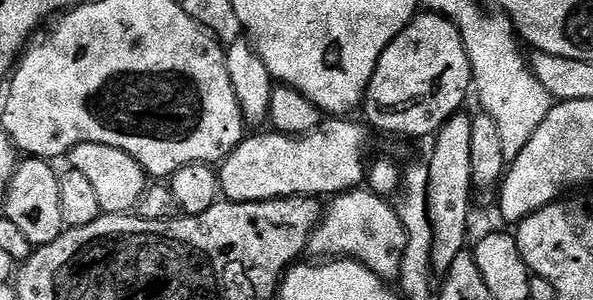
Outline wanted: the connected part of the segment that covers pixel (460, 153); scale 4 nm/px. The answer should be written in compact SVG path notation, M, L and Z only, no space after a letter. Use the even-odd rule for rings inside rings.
M457 112L434 135L436 143L432 155L426 159L428 168L428 215L432 225L432 251L430 260L433 271L443 276L450 264L465 253L468 242L468 217L472 214L472 169L470 168L470 140L472 139L471 113Z

